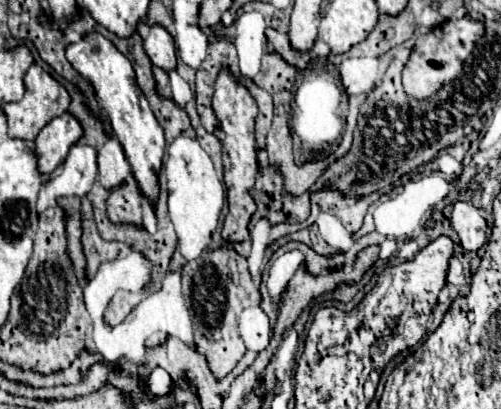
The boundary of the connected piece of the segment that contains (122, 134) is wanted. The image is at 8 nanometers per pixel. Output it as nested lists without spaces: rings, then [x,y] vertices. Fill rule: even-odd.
[[[90,32],[84,36],[84,40],[80,40],[76,44],[68,44],[66,58],[72,64],[72,68],[76,72],[80,72],[84,78],[88,78],[90,84],[94,86],[98,106],[110,118],[114,136],[120,140],[124,154],[134,170],[138,190],[148,200],[148,204],[154,206],[158,200],[158,192],[160,192],[158,172],[160,172],[162,156],[164,156],[164,148],[166,148],[164,130],[158,124],[156,116],[150,110],[148,100],[144,98],[142,90],[136,84],[136,76],[134,76],[134,68],[132,68],[130,60],[126,60],[126,56],[122,56],[114,48],[114,44],[110,44],[110,40],[106,40],[98,32]]]

